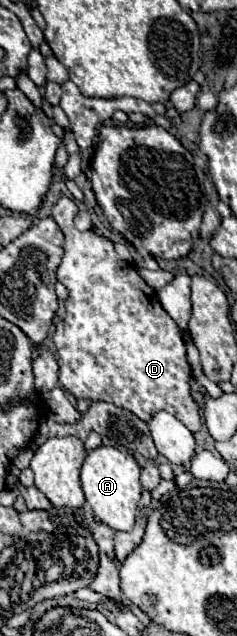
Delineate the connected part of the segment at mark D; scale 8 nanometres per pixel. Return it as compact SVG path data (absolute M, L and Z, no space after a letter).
M62 196L54 208L52 218L58 222L64 232L64 256L56 270L58 282L62 282L68 290L68 298L64 302L66 314L64 322L56 326L54 344L58 350L60 364L60 384L70 390L74 398L86 400L106 400L120 408L130 410L140 420L150 422L152 414L166 410L176 416L190 432L200 430L200 406L190 394L188 380L192 378L192 368L186 362L186 346L176 322L164 312L156 300L156 292L140 278L136 268L118 258L114 246L108 238L96 236L90 232L80 232L74 226L74 216L78 206L72 198Z

